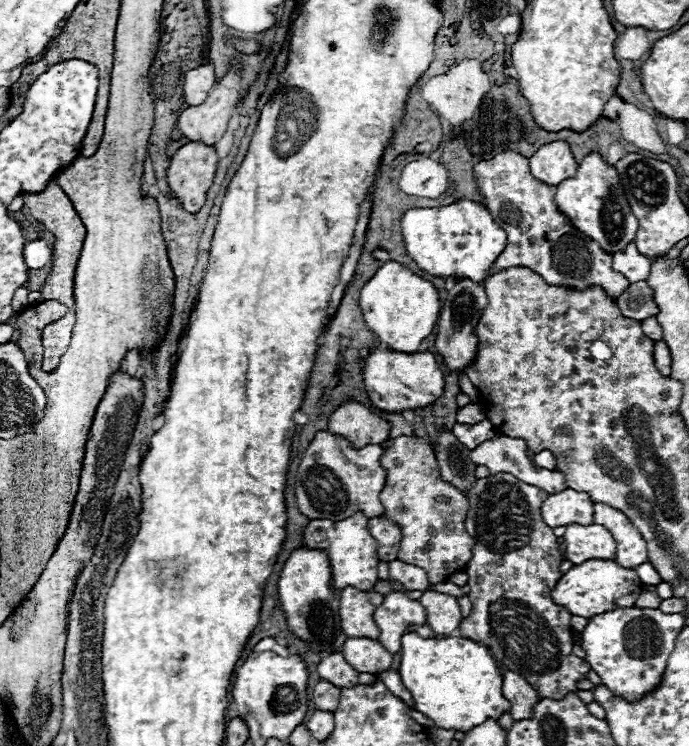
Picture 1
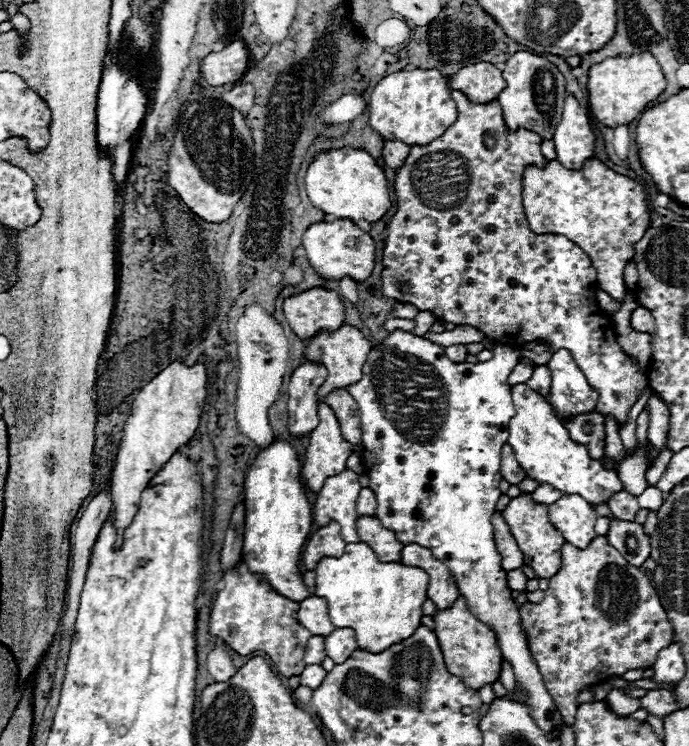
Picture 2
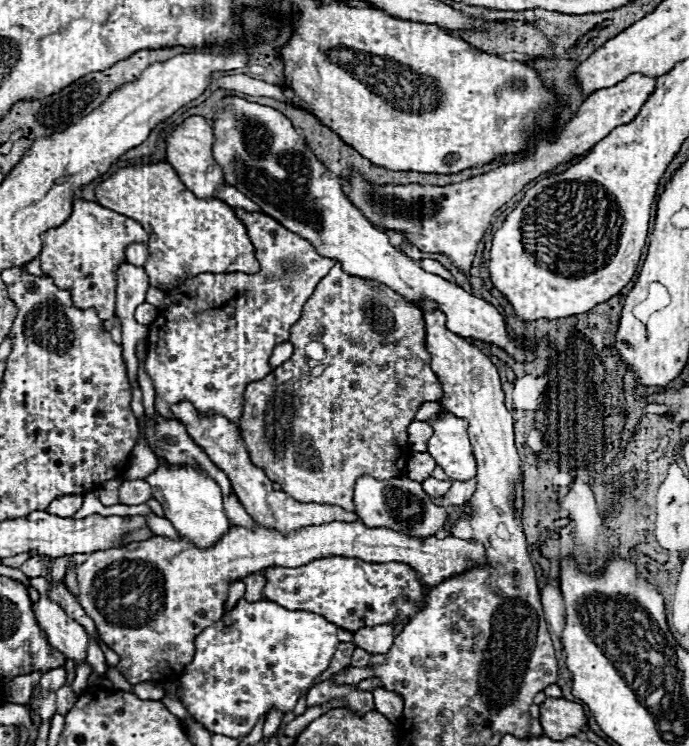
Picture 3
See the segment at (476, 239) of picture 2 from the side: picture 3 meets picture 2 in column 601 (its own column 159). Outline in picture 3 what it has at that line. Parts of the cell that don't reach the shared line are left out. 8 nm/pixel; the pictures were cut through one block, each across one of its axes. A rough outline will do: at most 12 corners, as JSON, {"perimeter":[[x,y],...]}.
{"perimeter":[[234,212],[260,270],[166,290],[148,326],[156,412],[238,426],[336,260]]}

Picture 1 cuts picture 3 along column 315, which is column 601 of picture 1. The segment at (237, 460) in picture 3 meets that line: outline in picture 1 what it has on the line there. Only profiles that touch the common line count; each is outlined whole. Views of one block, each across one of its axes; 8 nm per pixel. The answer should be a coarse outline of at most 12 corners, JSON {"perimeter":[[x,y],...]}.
{"perimeter":[[594,504],[594,524],[616,540],[616,562],[648,562],[646,542],[624,512]]}

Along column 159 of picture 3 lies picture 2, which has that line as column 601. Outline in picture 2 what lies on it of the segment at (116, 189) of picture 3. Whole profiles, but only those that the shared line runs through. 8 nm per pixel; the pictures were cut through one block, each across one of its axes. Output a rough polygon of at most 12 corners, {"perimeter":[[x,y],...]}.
{"perimeter":[[596,158],[524,168],[534,234],[590,256],[624,300],[624,266],[650,224],[638,182]]}

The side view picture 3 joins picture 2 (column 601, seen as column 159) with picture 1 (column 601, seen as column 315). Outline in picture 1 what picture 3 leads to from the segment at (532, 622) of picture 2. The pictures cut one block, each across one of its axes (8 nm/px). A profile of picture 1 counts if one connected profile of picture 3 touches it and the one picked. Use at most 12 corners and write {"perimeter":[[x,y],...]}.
{"perimeter":[[572,524],[566,560],[614,560],[616,542],[600,524]]}

